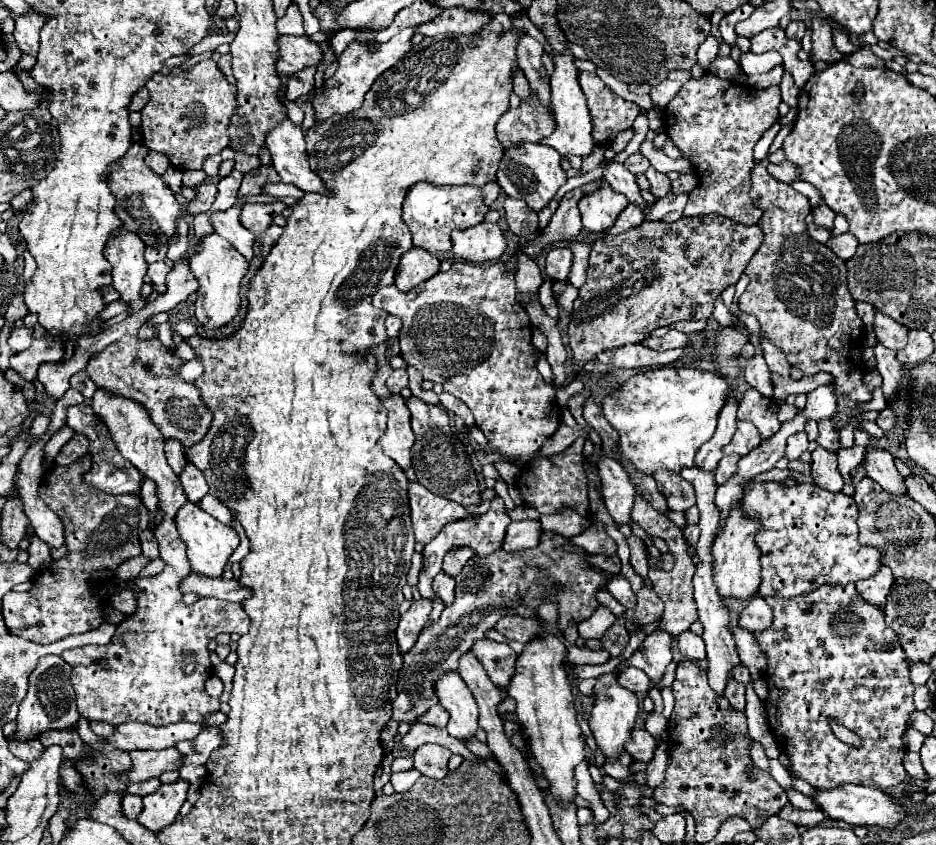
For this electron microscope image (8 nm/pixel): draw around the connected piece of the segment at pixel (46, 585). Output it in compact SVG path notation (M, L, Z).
M82 456L70 466L50 464L38 490L46 506L62 520L70 554L56 560L50 568L43 569L28 592L8 592L2 600L2 614L8 628L14 634L40 644L50 644L70 634L88 632L104 622L102 602L96 596L100 586L92 580L93 584L90 585L88 574L98 568L116 570L126 558L140 556L140 534L150 528L150 512L140 496L104 496L100 492L80 492L80 466L84 472L90 466L90 458Z

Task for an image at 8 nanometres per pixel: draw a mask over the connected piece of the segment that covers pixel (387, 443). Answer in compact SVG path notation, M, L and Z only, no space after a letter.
M394 394L388 400L382 400L388 410L388 428L386 436L380 440L380 446L386 456L390 456L402 470L412 466L412 446L414 434L410 428L410 412L400 394Z

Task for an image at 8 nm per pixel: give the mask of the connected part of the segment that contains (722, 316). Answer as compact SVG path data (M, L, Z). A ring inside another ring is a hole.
M716 298L716 304L714 304L714 312L712 316L716 318L718 324L724 324L724 326L732 326L732 316L730 316L730 310L728 306L722 302L722 298Z

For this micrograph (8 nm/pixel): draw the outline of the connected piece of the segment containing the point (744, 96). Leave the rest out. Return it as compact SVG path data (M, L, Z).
M706 72L702 78L690 78L682 90L676 94L676 98L666 106L664 110L664 128L666 128L666 134L668 138L680 148L682 157L694 162L692 166L692 172L694 176L698 178L698 188L694 190L694 194L688 196L688 204L684 208L684 216L704 216L704 214L720 214L720 216L728 216L728 218L736 218L736 222L744 222L744 224L752 224L752 222L758 222L760 216L762 216L762 210L752 202L750 198L750 182L748 182L748 174L752 170L752 154L754 154L754 144L760 140L760 134L764 134L776 120L778 120L778 104L782 102L780 98L780 86L770 86L770 88L764 88L764 90L756 90L756 88L750 88L750 86L744 86L744 84L736 84L732 80L722 80L718 78L716 74L712 72Z

